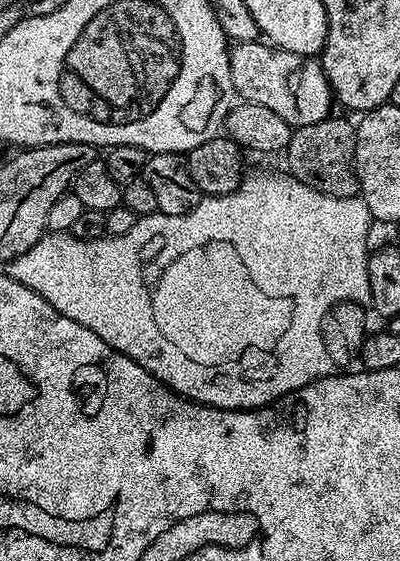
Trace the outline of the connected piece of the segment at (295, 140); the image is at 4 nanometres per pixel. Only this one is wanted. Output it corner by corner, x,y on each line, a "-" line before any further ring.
331,114
325,120
312,122
312,126
300,126
291,131
290,141
284,153
287,164
285,167
289,175
304,182
304,186
312,186
312,190
320,190
320,194
356,196
359,191
358,175
354,169
355,154
355,125
349,124
342,116

